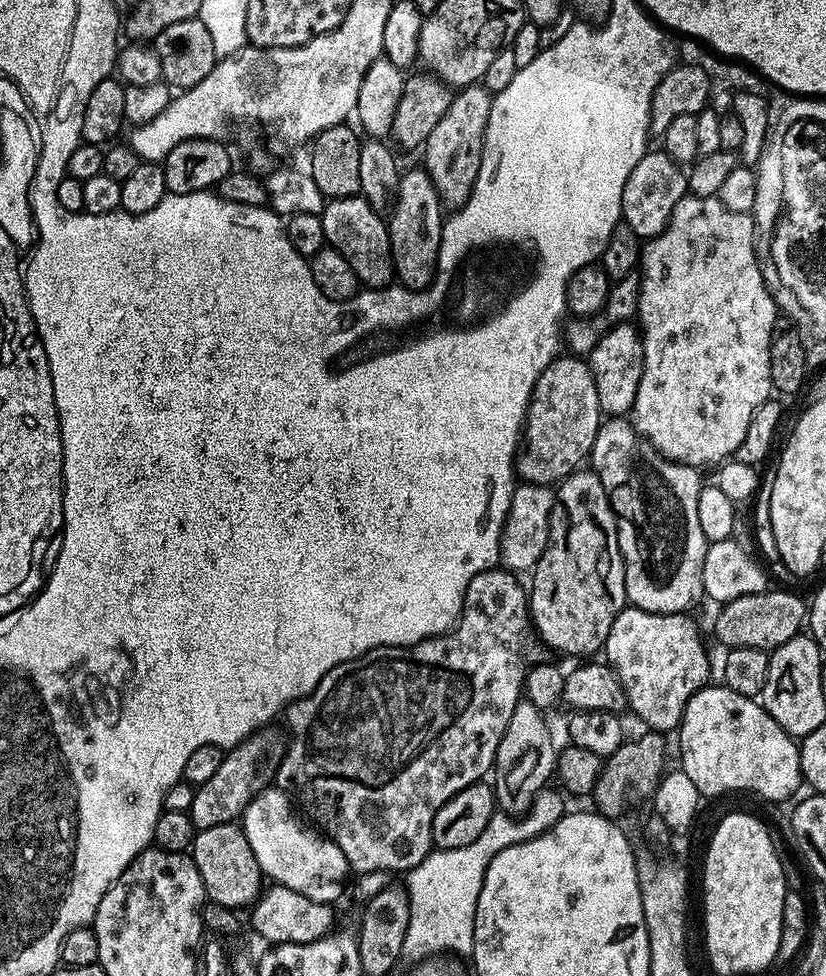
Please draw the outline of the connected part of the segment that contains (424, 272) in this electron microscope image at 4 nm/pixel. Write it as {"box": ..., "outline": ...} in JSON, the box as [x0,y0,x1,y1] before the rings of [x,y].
{"box":[387,166,445,292],"outline":[[[416,166],[403,173],[396,191],[396,199],[387,217],[392,251],[394,276],[403,287],[411,292],[423,292],[436,278],[436,263],[440,253],[440,235],[444,229],[445,217],[442,213],[442,201],[434,190],[434,182],[423,167]]]}

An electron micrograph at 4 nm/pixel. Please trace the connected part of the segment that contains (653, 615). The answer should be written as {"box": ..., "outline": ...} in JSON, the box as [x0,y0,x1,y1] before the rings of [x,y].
{"box":[602,606,709,734],"outline":[[[626,606],[618,614],[618,618],[614,618],[614,626],[610,626],[610,634],[606,638],[602,649],[603,655],[606,657],[607,663],[614,669],[616,676],[620,680],[620,685],[624,691],[624,698],[629,709],[633,708],[636,711],[636,716],[647,726],[653,733],[668,734],[668,731],[679,729],[680,719],[684,717],[686,706],[690,702],[690,698],[694,693],[700,691],[709,683],[708,680],[708,652],[704,649],[704,640],[700,637],[700,632],[696,629],[696,624],[691,620],[691,615],[688,614],[665,614],[662,612],[643,612],[641,608],[633,608]]]}

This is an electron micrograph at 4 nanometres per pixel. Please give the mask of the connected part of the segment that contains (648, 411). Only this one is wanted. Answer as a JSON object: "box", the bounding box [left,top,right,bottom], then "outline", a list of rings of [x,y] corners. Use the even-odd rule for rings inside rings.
{"box":[630,194,778,464],"outline":[[[685,194],[674,206],[672,217],[662,234],[651,237],[643,245],[638,265],[640,278],[640,306],[638,309],[638,328],[644,341],[644,365],[642,378],[638,382],[638,394],[632,403],[630,419],[633,428],[658,449],[667,460],[675,460],[677,464],[712,464],[715,460],[724,462],[738,450],[742,438],[746,438],[746,429],[754,418],[754,414],[773,395],[772,379],[770,378],[770,346],[774,329],[777,327],[778,304],[764,283],[765,269],[756,259],[756,221],[747,212],[726,210],[722,202],[715,196],[693,196]]]}

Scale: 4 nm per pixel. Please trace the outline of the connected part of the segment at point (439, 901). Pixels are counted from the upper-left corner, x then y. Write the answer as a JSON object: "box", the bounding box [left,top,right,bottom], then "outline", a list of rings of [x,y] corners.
{"box":[405,786,565,954],"outline":[[[545,786],[533,800],[532,807],[519,818],[499,810],[493,812],[490,822],[486,822],[486,830],[482,830],[482,834],[478,834],[470,846],[433,850],[418,867],[407,873],[409,926],[405,931],[405,949],[413,948],[420,952],[423,948],[429,948],[432,951],[429,953],[438,954],[436,952],[446,948],[457,948],[464,954],[471,953],[476,903],[486,870],[499,852],[512,844],[540,836],[565,815],[565,797],[553,788]]]}

